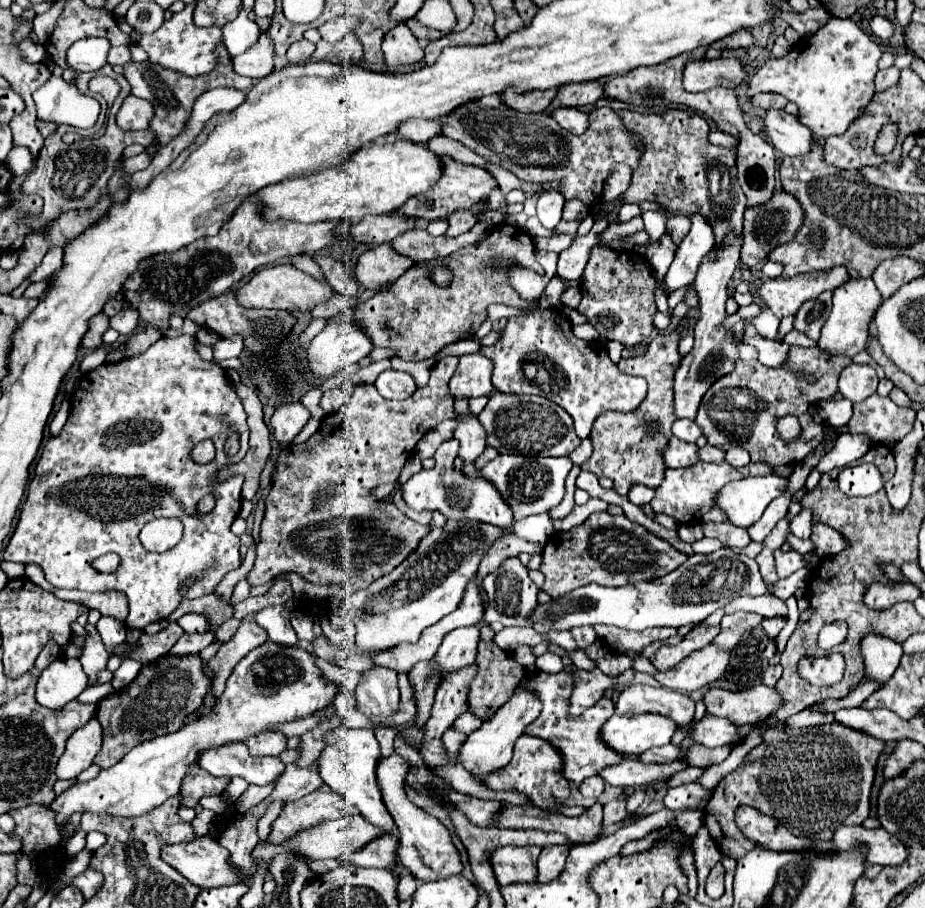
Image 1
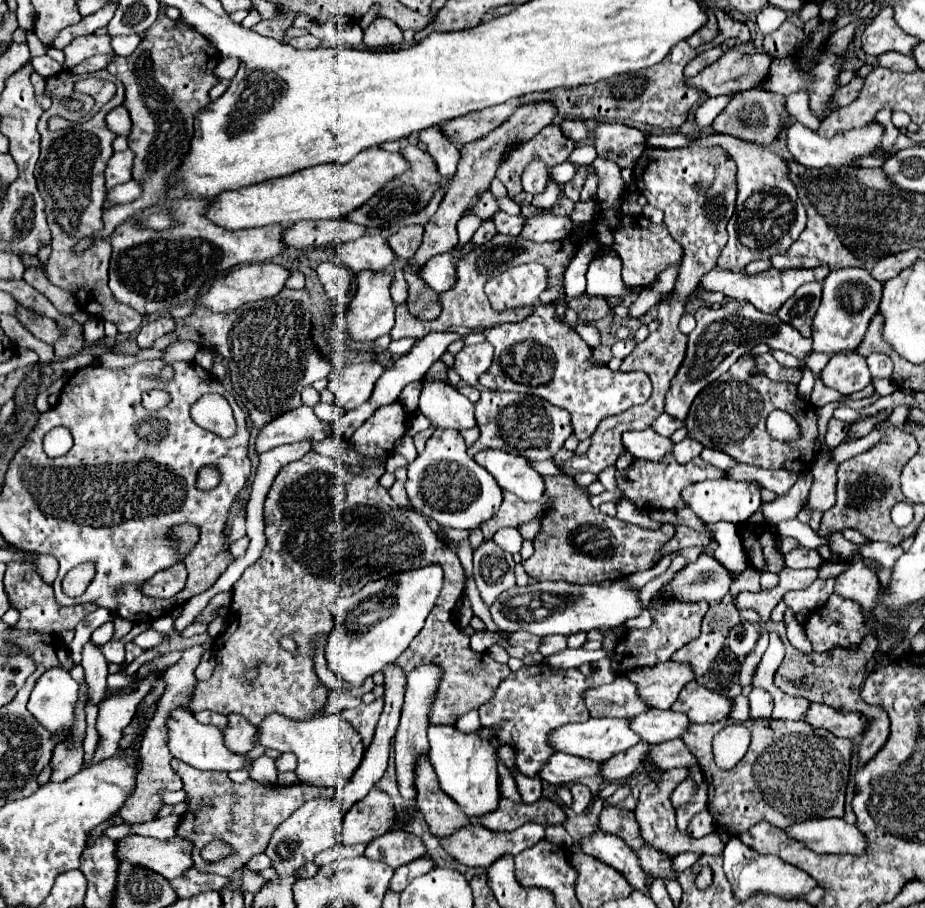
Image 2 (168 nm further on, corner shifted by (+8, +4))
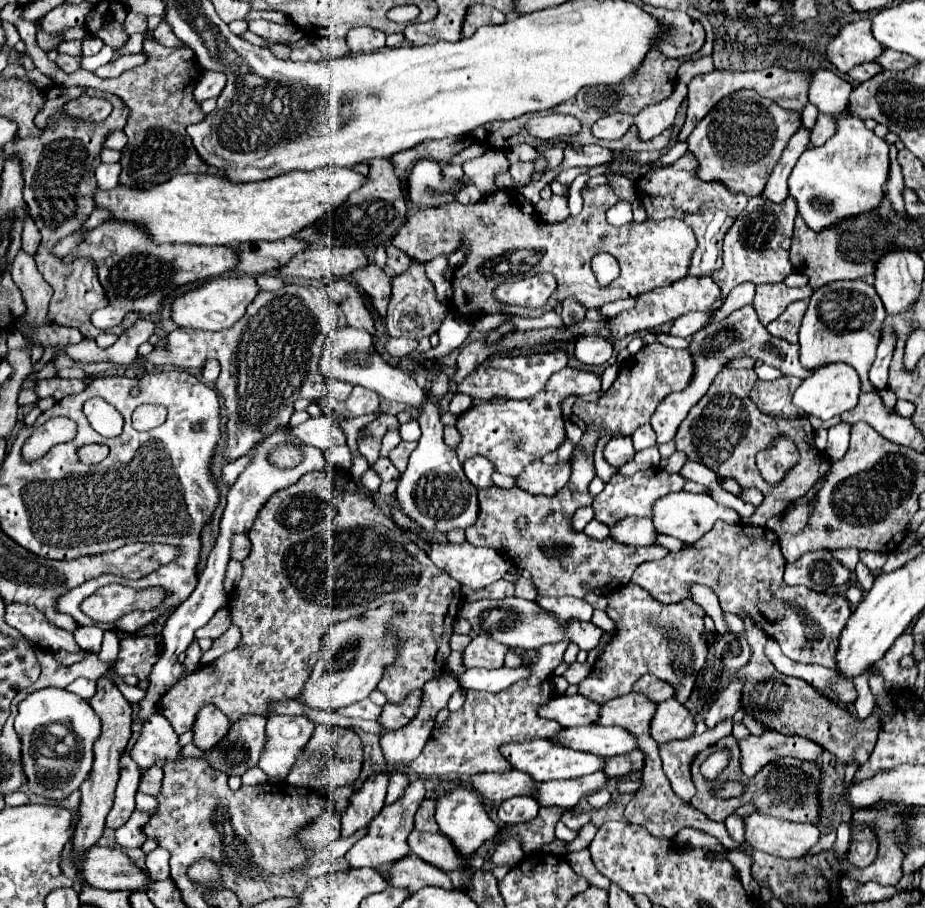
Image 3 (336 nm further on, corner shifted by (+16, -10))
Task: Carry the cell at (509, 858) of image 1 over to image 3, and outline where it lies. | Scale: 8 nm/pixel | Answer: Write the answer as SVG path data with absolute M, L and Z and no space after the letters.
M414 828L408 836L408 846L410 846L412 854L416 854L424 862L428 862L444 872L454 872L454 870L464 868L464 862L458 856L458 852L454 850L452 842L440 832L430 834L430 832L420 832Z

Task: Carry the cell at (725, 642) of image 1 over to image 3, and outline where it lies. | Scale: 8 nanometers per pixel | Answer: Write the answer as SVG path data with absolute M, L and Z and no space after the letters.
M644 674L636 686L632 686L634 694L644 694L652 702L662 702L668 698L674 698L674 688L662 680L658 680L654 674Z

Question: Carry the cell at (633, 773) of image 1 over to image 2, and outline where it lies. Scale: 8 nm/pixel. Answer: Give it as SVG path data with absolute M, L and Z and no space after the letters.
M556 752L542 768L540 778L554 786L562 786L568 782L576 782L580 778L596 778L596 768L600 768L596 760L580 760L580 756Z

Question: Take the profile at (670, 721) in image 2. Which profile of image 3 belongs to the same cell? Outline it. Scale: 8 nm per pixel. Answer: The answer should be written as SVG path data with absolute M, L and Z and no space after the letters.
M576 726L576 728L562 728L560 734L556 734L556 738L548 738L554 740L560 746L572 746L572 750L584 750L588 754L600 754L600 756L616 756L616 754L628 754L636 748L636 738L632 738L632 734L628 734L624 728L620 726Z

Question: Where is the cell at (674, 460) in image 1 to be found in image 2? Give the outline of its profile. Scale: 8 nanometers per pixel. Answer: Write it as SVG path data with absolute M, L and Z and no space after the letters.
M646 428L642 432L624 432L622 442L628 452L640 460L664 460L664 456L672 454L674 450L674 442L660 436L652 428Z

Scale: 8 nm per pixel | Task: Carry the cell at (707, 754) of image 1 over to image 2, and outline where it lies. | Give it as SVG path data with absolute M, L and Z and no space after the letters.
M682 738L668 740L662 744L652 744L648 752L648 760L656 764L658 770L670 770L670 768L688 768L696 764L696 756L688 752L688 746Z

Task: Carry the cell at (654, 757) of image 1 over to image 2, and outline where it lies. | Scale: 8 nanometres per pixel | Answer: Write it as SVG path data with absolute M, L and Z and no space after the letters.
M640 742L640 744L632 746L628 752L620 752L618 756L612 756L610 760L604 762L602 776L610 782L626 780L644 764L644 760L648 756L648 748L650 748L650 744Z

